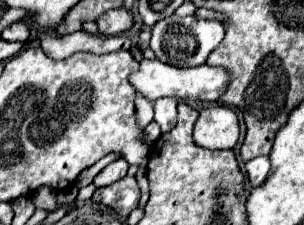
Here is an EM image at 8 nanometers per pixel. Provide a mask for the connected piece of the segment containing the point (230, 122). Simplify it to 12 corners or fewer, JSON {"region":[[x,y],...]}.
{"region":[[226,105],[200,111],[194,143],[232,149],[238,117]]}

